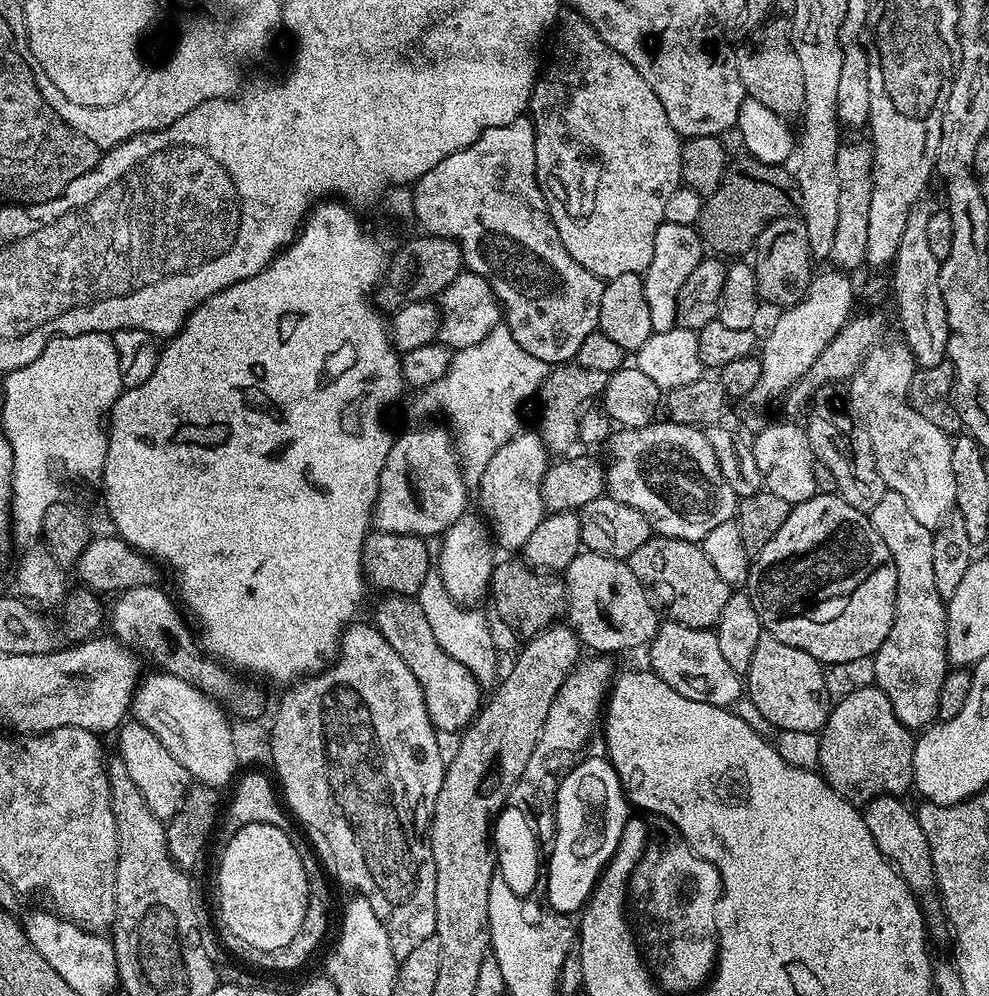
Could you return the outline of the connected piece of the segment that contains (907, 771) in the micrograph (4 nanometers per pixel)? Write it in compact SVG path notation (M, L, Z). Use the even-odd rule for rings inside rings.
M875 686L854 690L854 694L846 694L846 698L831 705L828 720L820 732L819 771L837 797L845 796L857 806L869 804L879 796L903 797L904 791L913 787L915 745L913 733L902 722L898 722L890 706L890 698L886 698L883 690Z

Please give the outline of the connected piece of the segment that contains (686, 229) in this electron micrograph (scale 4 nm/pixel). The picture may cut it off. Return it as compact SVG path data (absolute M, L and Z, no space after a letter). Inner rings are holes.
M675 222L663 223L654 234L654 258L650 258L650 266L642 274L644 277L644 293L646 306L650 306L650 326L653 332L665 332L677 327L678 294L686 278L690 278L694 266L705 259L706 245L700 239L700 233L693 226L678 226Z

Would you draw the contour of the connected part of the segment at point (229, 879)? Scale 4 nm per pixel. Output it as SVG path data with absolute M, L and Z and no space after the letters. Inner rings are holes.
M251 824L242 826L238 834L223 841L220 852L220 869L216 872L216 900L220 903L220 920L228 927L232 936L237 936L244 944L257 948L260 954L284 948L298 934L302 918L306 918L308 879L302 866L302 858L296 849L296 840L278 826Z

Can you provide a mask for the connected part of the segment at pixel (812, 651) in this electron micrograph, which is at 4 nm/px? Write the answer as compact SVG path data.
M819 493L806 498L801 504L791 505L788 509L786 522L778 526L778 534L762 546L762 550L755 553L748 569L746 591L748 597L754 602L754 610L760 619L763 631L770 633L778 642L786 646L794 646L798 650L806 650L814 659L820 661L821 665L837 664L838 662L851 662L853 658L866 658L875 656L877 650L886 642L886 634L890 634L890 626L894 626L894 610L896 609L896 587L898 586L898 574L894 566L894 558L890 550L886 550L886 542L882 542L882 534L874 530L871 515L860 512L850 502L843 500L837 493Z

